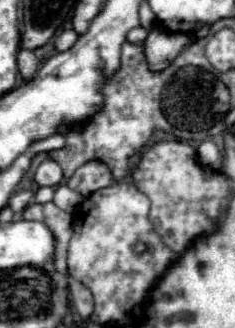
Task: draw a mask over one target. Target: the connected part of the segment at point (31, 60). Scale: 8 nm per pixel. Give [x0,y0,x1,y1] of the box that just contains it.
[19,49,39,81]

